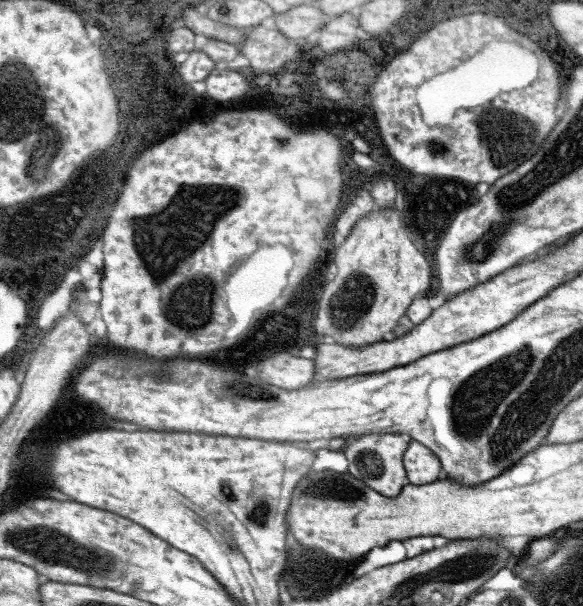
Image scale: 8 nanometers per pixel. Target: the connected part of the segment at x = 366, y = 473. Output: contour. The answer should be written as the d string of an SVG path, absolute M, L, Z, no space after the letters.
M367 433L354 437L341 448L348 462L348 473L381 496L397 496L408 482L402 465L406 444L399 434Z

